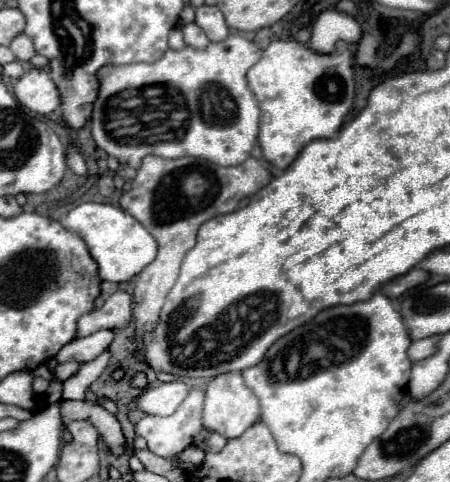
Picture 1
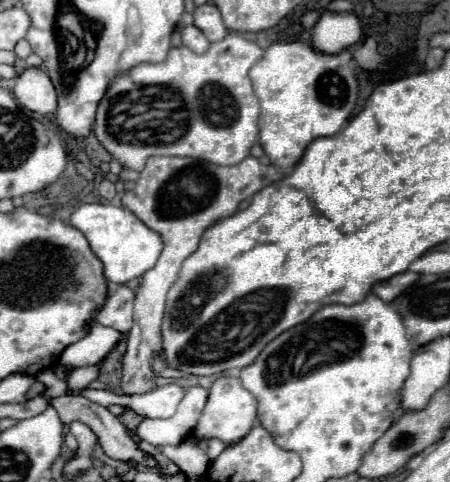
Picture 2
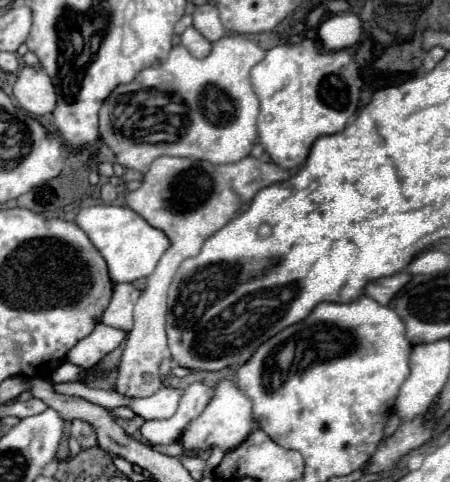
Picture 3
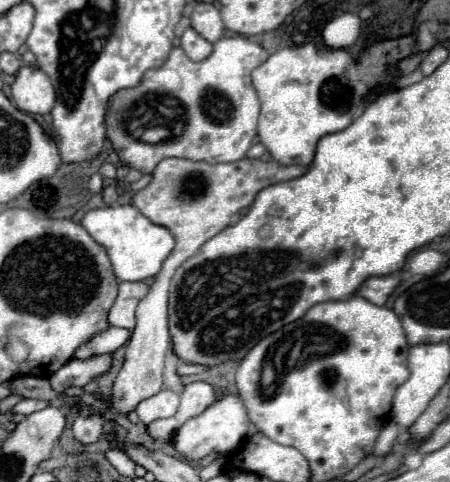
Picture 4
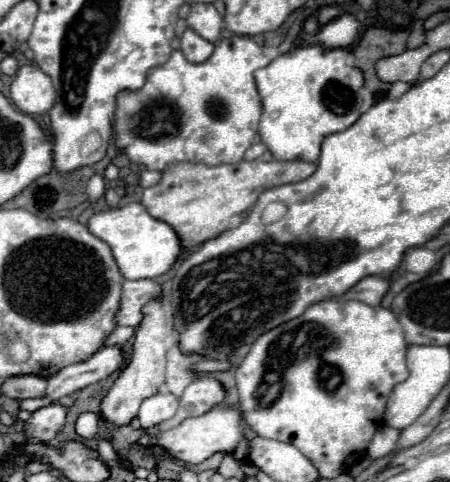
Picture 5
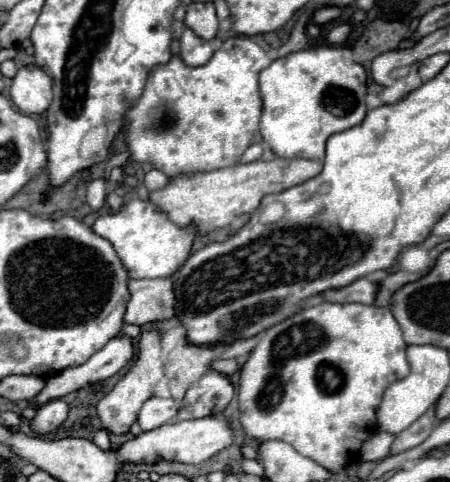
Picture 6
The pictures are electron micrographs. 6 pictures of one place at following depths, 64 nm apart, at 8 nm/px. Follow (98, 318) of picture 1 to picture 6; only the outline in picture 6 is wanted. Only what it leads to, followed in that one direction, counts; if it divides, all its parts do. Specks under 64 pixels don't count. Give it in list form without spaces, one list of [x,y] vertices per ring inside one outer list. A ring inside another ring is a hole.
[[[170,278],[152,280],[130,280],[128,282],[130,300],[126,304],[124,322],[126,324],[156,324],[170,320],[174,316],[174,290]]]

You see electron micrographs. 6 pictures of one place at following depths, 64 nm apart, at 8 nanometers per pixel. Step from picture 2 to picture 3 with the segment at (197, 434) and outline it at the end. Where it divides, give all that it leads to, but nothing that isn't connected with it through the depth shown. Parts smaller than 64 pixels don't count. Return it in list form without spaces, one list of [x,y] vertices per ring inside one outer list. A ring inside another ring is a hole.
[[[220,380],[212,392],[212,400],[204,408],[204,412],[188,424],[188,428],[180,436],[180,444],[188,452],[198,452],[202,448],[220,446],[224,452],[236,448],[246,440],[246,436],[252,432],[254,418],[252,418],[252,400],[240,392],[234,380]]]

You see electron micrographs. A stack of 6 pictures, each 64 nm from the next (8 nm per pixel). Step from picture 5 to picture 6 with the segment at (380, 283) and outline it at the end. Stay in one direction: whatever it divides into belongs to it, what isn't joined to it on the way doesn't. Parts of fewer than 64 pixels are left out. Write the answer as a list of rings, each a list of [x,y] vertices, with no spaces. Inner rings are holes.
[[[360,278],[356,282],[352,282],[350,286],[342,288],[342,290],[330,290],[324,292],[324,300],[328,302],[360,302],[360,304],[374,304],[376,294],[378,294],[380,284],[372,282],[368,278]]]

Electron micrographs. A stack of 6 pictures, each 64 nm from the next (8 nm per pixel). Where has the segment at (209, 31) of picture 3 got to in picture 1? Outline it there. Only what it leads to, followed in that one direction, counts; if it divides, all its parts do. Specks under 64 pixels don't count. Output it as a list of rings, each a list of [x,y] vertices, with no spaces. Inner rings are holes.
[[[200,6],[196,10],[196,24],[206,32],[212,42],[220,42],[228,38],[228,26],[224,22],[224,14],[216,6]]]

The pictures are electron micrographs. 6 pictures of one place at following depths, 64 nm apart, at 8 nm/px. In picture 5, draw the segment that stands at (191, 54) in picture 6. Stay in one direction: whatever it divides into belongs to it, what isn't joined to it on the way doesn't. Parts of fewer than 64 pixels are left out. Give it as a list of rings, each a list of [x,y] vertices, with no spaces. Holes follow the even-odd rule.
[[[186,28],[186,32],[182,34],[180,50],[190,62],[204,62],[214,52],[214,44],[192,32],[192,28]]]

